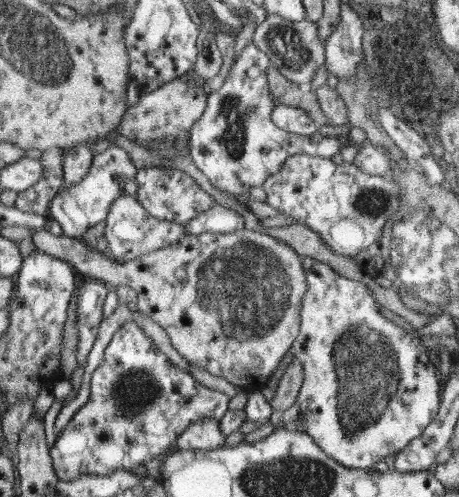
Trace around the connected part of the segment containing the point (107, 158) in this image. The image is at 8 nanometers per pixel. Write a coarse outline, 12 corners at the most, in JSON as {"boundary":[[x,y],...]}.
{"boundary":[[118,146],[62,186],[49,218],[81,240],[105,222],[136,166]]}

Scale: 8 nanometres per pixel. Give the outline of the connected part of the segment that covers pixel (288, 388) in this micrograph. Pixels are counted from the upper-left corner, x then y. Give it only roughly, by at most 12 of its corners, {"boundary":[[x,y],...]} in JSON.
{"boundary":[[293,358],[269,402],[286,411],[296,402],[304,368]]}

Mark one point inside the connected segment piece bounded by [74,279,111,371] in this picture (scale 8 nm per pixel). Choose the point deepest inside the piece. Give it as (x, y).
(92, 295)

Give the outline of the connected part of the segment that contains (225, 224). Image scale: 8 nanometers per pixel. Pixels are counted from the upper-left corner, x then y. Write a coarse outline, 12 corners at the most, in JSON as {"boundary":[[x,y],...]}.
{"boundary":[[218,204],[184,226],[192,232],[245,229],[242,215]]}

